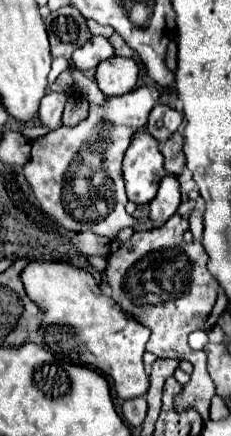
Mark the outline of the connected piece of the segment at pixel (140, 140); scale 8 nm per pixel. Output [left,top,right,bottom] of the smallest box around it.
[123,127,167,203]

